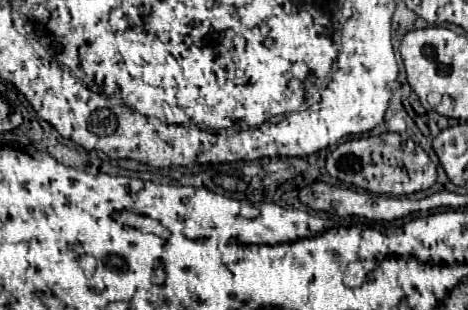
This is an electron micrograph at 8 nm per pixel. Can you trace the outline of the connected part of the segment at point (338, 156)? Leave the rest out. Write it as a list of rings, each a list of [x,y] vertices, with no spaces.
[[[397,133],[357,137],[337,145],[337,149],[327,155],[327,173],[345,185],[355,185],[371,193],[389,193],[395,197],[429,189],[437,179],[437,169],[429,155],[417,143],[403,139]]]

